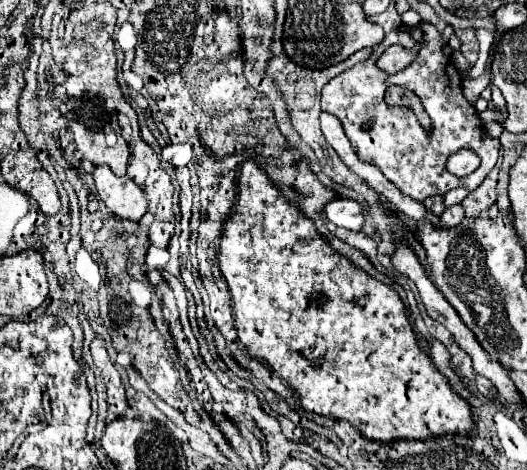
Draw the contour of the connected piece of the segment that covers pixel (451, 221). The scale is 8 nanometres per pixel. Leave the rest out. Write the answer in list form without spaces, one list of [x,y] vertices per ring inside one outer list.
[[[460,203],[448,207],[444,213],[442,213],[442,223],[444,227],[454,227],[454,225],[460,225],[460,221],[464,219],[464,207]]]

